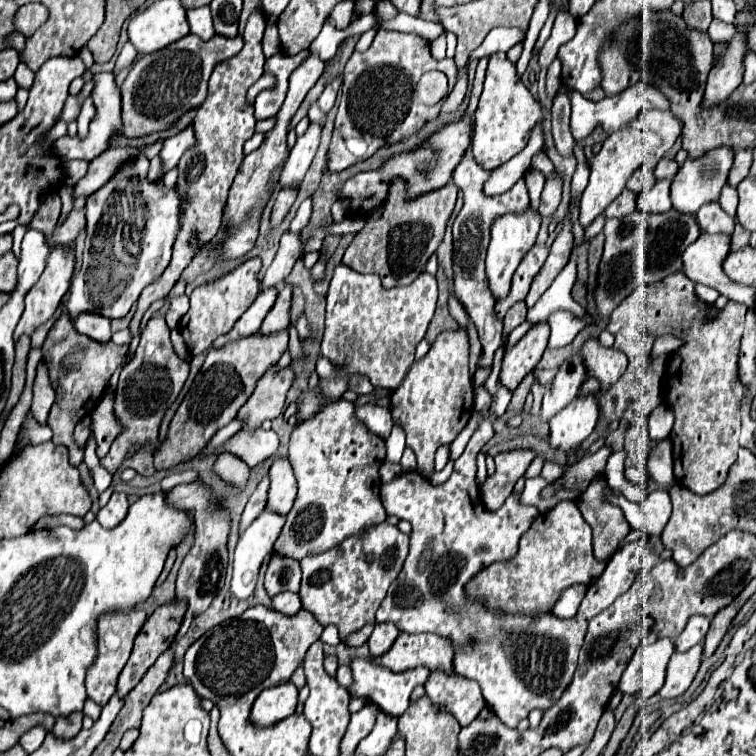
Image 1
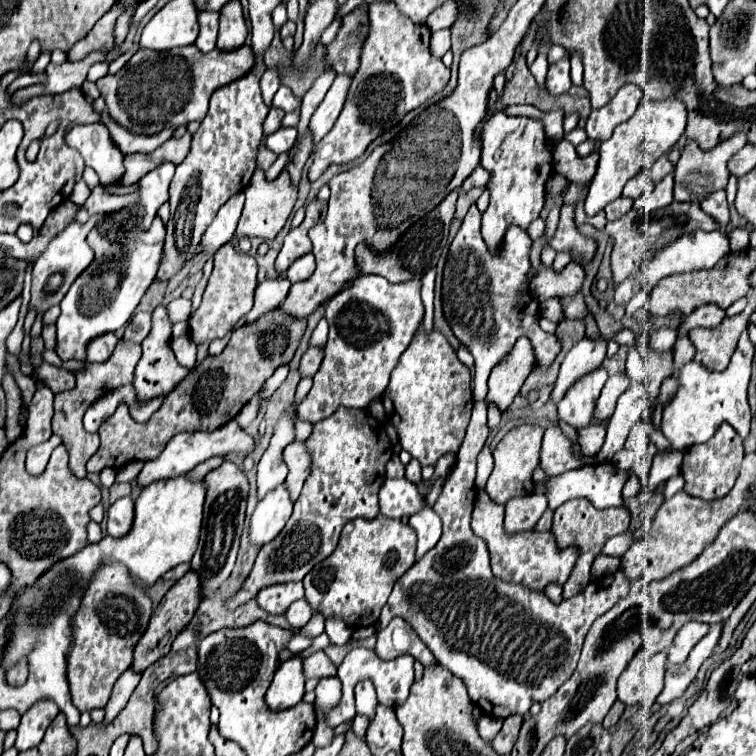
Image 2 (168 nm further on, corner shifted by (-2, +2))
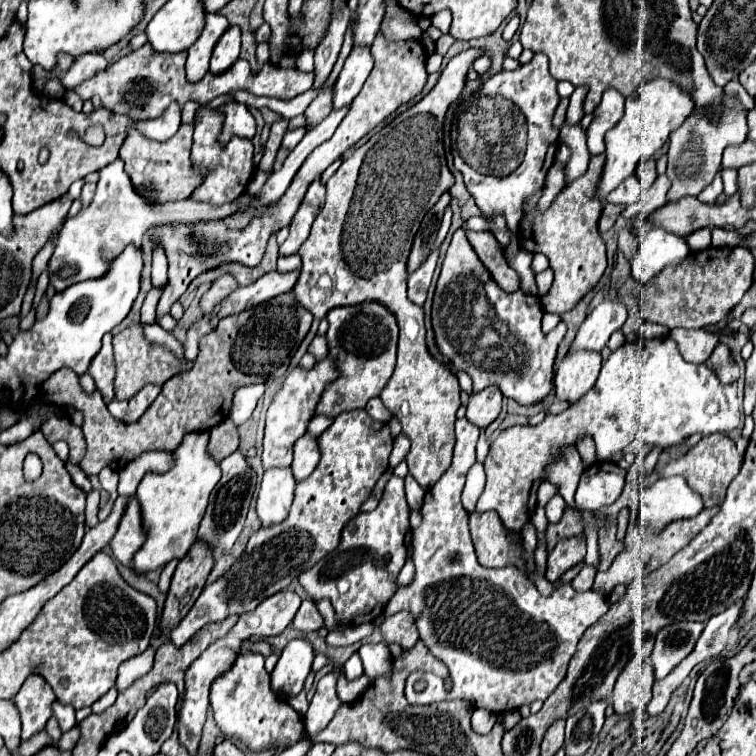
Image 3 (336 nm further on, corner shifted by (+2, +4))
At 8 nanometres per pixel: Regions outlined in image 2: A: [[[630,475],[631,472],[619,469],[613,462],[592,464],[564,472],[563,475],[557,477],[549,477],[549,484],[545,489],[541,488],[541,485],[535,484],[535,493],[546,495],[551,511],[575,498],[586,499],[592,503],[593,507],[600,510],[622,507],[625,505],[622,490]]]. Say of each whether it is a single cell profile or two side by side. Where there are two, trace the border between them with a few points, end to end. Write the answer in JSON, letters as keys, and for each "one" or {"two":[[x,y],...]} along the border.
{"A":"one"}

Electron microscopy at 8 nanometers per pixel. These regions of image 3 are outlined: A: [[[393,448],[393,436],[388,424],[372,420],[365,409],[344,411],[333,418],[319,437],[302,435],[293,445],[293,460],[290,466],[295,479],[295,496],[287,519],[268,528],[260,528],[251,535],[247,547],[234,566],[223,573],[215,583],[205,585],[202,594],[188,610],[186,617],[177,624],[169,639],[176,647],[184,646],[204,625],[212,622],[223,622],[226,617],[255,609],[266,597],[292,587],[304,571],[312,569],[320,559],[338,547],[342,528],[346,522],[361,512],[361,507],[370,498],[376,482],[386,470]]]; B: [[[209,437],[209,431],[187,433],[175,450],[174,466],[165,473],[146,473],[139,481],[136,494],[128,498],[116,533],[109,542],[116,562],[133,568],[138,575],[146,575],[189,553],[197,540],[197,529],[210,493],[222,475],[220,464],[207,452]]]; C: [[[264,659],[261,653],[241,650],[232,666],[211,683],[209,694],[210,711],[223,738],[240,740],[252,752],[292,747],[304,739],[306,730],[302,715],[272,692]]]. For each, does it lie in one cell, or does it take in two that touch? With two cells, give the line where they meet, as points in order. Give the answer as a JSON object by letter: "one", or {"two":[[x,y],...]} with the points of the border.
{"A":{"two":[[317,437],[316,442],[320,455],[318,462],[311,472],[297,483]]},"B":{"two":[[135,496],[139,505],[144,540],[132,555],[133,567]]},"C":"one"}

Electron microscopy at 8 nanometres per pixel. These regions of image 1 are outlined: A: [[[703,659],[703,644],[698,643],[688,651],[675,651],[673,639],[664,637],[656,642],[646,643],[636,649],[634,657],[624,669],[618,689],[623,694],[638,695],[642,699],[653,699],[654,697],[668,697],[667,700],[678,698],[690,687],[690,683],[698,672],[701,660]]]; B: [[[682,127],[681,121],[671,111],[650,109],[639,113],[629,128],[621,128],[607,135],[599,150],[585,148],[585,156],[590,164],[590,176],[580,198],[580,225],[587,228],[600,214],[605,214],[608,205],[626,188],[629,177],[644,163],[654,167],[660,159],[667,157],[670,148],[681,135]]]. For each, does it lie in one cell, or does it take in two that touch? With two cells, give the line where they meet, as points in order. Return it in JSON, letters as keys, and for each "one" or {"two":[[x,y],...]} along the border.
{"A":{"two":[[675,651],[669,657],[664,682],[657,696]]},"B":"one"}

